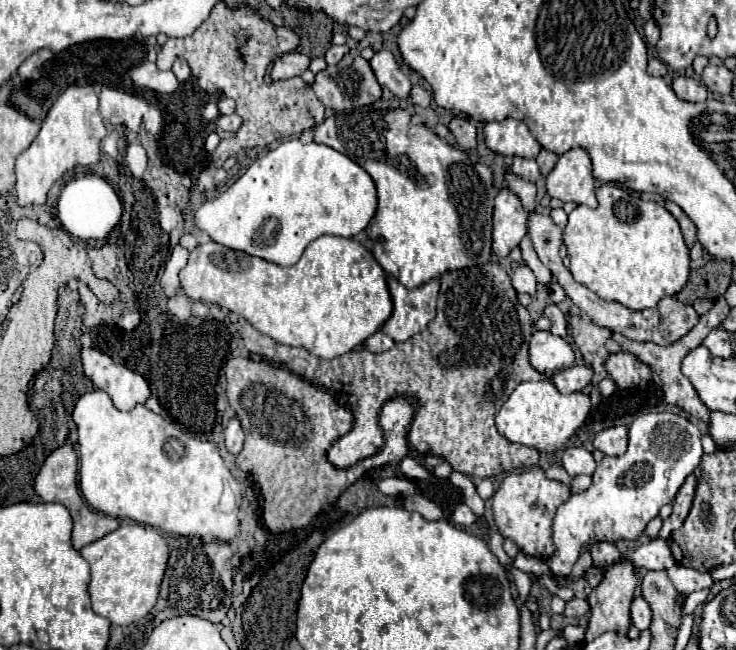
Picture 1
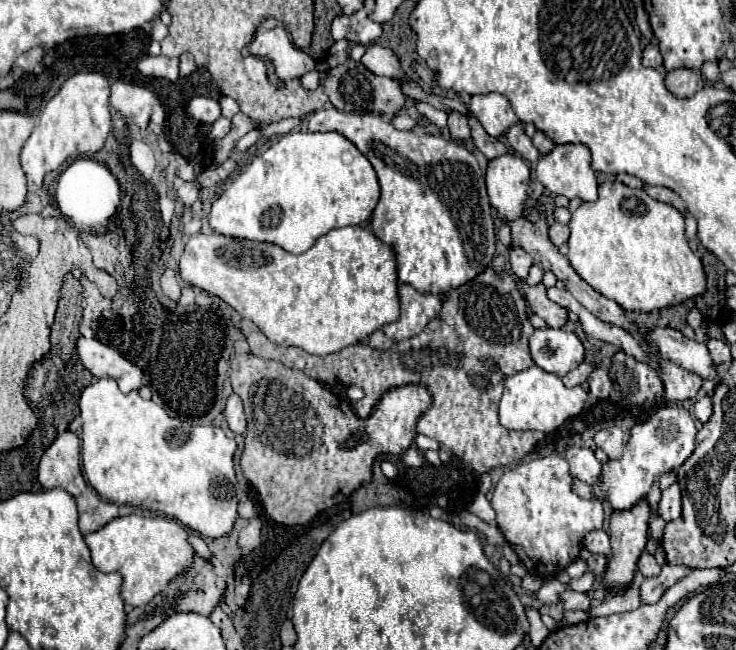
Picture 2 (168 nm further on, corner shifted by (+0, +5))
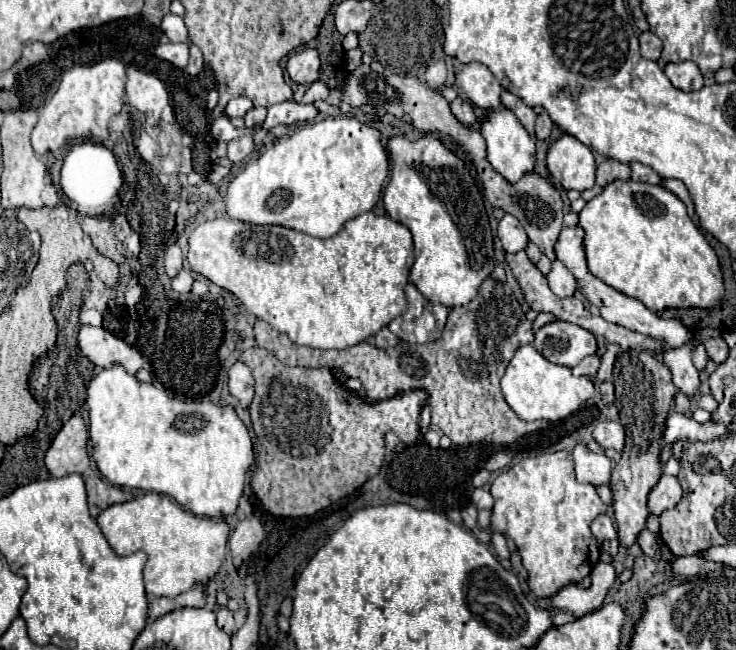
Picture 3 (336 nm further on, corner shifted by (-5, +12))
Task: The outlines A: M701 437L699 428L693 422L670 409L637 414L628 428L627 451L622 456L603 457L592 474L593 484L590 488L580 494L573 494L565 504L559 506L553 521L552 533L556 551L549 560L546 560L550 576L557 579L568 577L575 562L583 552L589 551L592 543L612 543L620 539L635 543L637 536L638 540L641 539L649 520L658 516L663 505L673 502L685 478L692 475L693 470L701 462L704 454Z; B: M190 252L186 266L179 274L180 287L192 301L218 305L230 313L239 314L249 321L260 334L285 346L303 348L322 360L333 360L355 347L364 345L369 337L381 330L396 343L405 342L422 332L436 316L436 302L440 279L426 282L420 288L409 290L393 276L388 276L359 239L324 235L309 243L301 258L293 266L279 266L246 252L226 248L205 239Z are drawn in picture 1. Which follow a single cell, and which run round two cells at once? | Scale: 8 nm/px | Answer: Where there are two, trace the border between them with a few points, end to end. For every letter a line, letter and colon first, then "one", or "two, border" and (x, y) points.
A: one
B: two, border (388, 276), (386, 283), (392, 302), (392, 311), (380, 329)

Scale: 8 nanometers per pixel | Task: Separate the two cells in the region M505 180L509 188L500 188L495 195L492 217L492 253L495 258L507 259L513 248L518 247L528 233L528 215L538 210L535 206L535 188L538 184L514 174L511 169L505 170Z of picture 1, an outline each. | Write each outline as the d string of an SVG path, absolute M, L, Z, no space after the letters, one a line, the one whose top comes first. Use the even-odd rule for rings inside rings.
M511 169L505 170L504 176L509 182L509 189L521 199L526 214L530 215L533 211L538 210L538 207L535 206L535 188L538 187L538 184L517 176Z
M511 189L497 190L492 217L492 253L495 258L507 259L528 233L528 214L521 199Z

